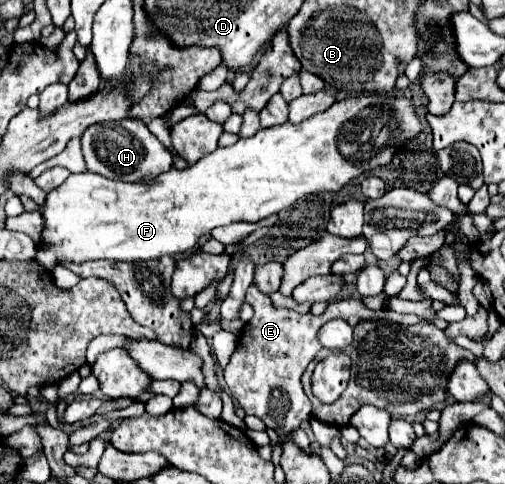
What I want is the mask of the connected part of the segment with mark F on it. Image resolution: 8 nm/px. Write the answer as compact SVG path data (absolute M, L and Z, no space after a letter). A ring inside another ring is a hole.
M362 95L336 101L330 109L312 115L300 125L286 121L276 127L260 129L254 137L238 139L238 143L232 147L218 147L214 153L204 155L198 163L186 169L172 167L150 181L110 181L90 171L82 175L70 175L60 187L46 195L46 203L42 205L44 229L36 247L36 261L46 267L46 271L52 271L60 263L86 263L94 259L150 261L164 255L186 255L198 245L200 237L208 235L214 227L230 225L234 221L260 221L280 213L304 195L338 191L350 179L390 163L394 151L420 129L420 121L416 119L414 107L408 99L392 95ZM346 123L348 143L344 143L346 151L342 153L338 151L338 135Z

